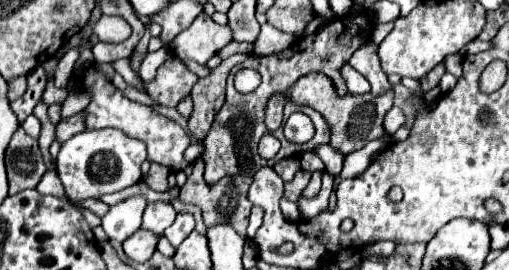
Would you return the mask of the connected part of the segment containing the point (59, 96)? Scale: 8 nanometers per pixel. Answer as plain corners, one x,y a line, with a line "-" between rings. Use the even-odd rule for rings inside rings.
48,81
43,92
42,98
46,105
62,104
69,92
66,88
57,88
53,81

